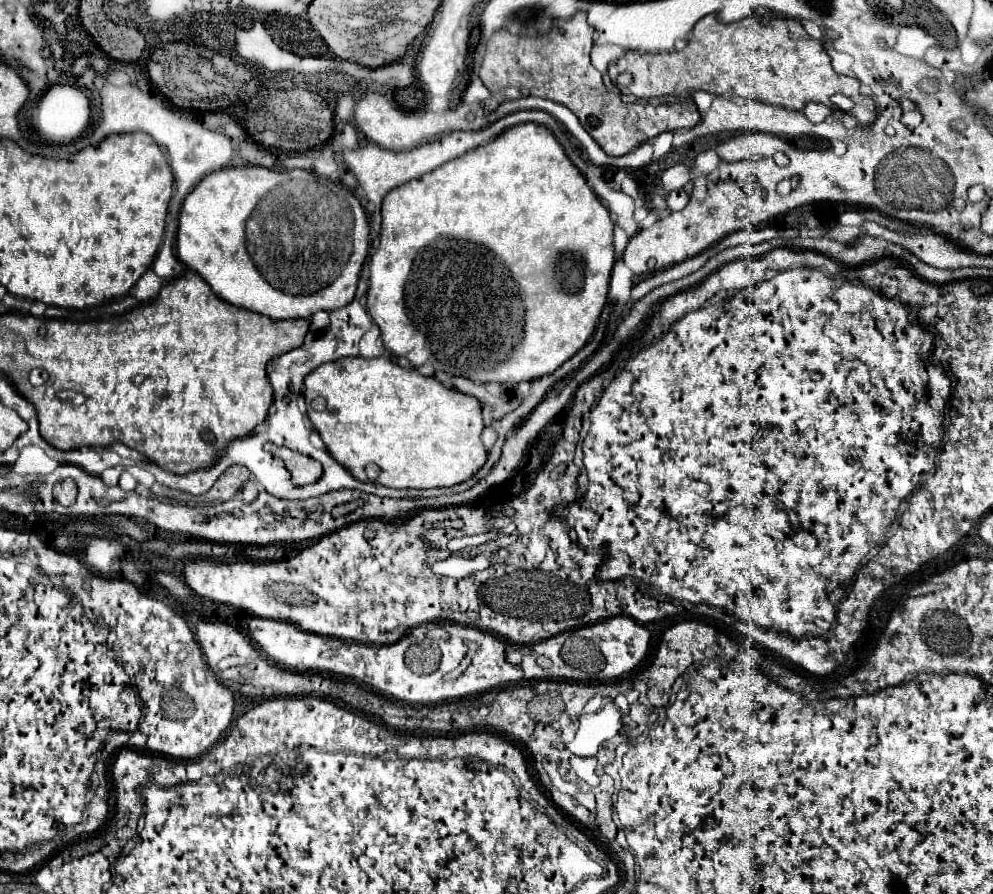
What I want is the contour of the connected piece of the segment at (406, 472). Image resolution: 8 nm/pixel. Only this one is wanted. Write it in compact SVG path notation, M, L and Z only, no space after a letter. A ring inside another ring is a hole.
M346 357L336 363L318 367L304 381L304 399L308 405L308 417L314 429L322 435L330 455L358 479L364 479L364 467L368 463L376 463L382 469L376 483L384 487L452 487L468 481L474 473L478 473L478 469L482 469L488 459L488 451L480 441L484 429L480 401L456 389L444 387L434 377L404 369L386 357ZM316 399L324 401L322 409L314 407Z

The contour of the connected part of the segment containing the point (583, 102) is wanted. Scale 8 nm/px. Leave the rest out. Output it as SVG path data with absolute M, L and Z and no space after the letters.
M576 13L570 21L558 21L558 27L562 27L562 31L550 31L542 37L518 37L508 31L496 31L490 37L480 69L480 79L490 91L490 99L486 99L488 111L512 101L520 87L528 87L530 95L552 99L574 111L592 139L596 139L596 143L612 157L626 155L640 143L646 143L664 131L690 129L700 121L700 113L692 99L654 107L624 103L618 95L608 93L600 71L590 63L594 29L588 25L586 13Z

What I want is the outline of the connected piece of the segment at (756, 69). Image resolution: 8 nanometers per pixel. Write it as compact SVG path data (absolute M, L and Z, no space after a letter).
M706 15L694 25L686 51L660 55L624 53L618 63L608 67L608 73L614 81L616 75L624 71L634 75L634 83L620 87L620 91L622 95L634 95L638 99L662 95L680 97L682 93L706 91L716 97L746 97L766 105L798 111L810 101L832 107L830 97L834 93L842 93L854 101L856 107L852 109L852 115L858 117L860 127L872 125L876 119L874 99L862 93L860 81L838 75L830 65L830 55L822 41L810 37L798 21L780 15L772 15L768 21L758 15L750 15L730 25L720 23L716 15Z

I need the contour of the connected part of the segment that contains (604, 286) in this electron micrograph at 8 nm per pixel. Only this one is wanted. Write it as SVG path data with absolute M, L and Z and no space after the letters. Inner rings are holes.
M522 123L518 127L510 127L506 133L502 133L488 145L466 151L464 155L444 163L442 167L436 167L434 171L392 189L384 197L380 247L370 259L370 291L368 291L368 303L366 303L368 313L374 319L374 323L380 327L384 347L396 357L406 357L416 367L432 365L438 371L446 371L446 373L456 371L456 375L468 377L470 381L480 381L480 383L492 383L492 381L520 383L520 381L540 379L542 375L556 371L568 357L580 351L594 333L596 321L606 303L610 271L614 266L612 227L614 223L608 215L608 209L592 193L584 175L566 157L562 145L556 141L552 131L548 131L544 125L534 125L534 123L526 123L526 125ZM470 243L484 243L484 247L488 247L492 255L470 255ZM460 335L476 335L476 341L480 341L476 347L500 349L506 355L512 355L512 359L508 359L508 363L500 363L500 367L468 367L468 363L464 363L464 351L460 351Z

